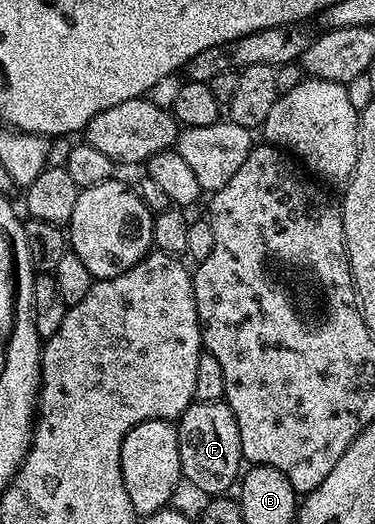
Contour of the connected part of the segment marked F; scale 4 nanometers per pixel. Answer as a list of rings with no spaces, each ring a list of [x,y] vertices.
[[[194,400],[184,410],[176,423],[179,436],[179,464],[186,483],[190,482],[197,490],[202,490],[205,496],[221,496],[234,489],[239,475],[243,470],[241,457],[241,441],[239,440],[239,424],[235,424],[235,416],[226,402],[198,402]]]

